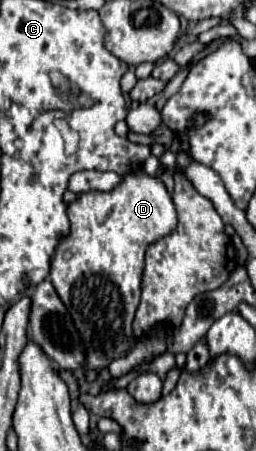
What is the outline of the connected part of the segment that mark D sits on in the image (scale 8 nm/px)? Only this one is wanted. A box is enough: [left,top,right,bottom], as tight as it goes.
[50,170,178,380]

